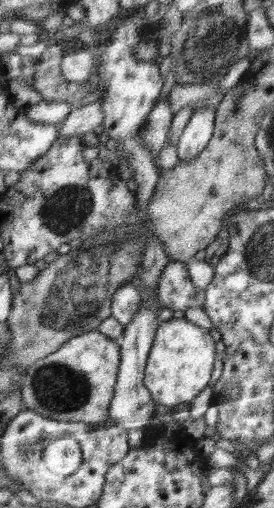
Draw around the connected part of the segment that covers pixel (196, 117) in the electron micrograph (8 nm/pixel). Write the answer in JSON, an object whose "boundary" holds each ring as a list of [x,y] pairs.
{"boundary":[[[210,106],[198,108],[185,125],[177,143],[180,161],[196,158],[210,141],[215,128],[216,109]]]}

